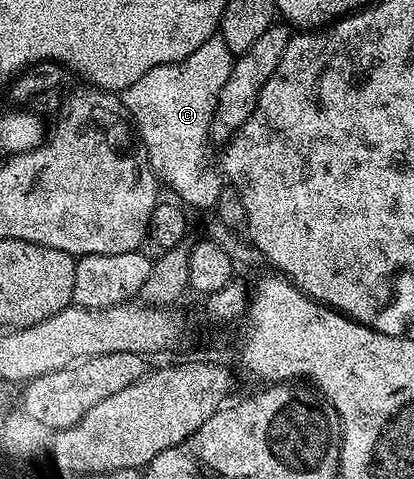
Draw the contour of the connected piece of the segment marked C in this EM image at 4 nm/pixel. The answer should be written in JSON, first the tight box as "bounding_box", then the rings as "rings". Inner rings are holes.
{"bounding_box":[122,36,234,209],"rings":[[[211,36],[194,54],[178,62],[146,70],[134,86],[124,89],[122,108],[130,117],[139,143],[148,154],[148,164],[157,181],[173,192],[181,205],[215,209],[218,194],[226,187],[221,169],[208,161],[212,119],[220,103],[222,86],[230,78],[234,53],[219,36]]]}

